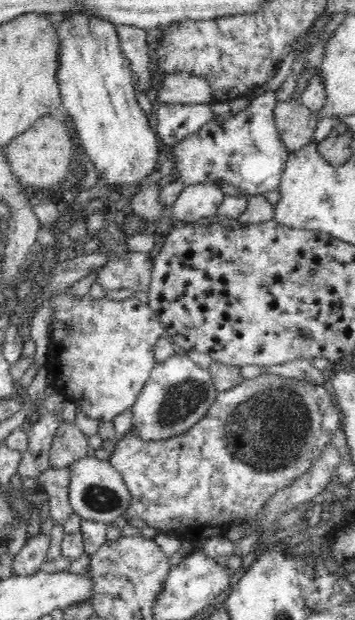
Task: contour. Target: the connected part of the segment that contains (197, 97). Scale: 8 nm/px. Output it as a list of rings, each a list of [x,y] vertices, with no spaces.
[[[184,72],[167,75],[158,89],[161,104],[209,104],[211,87],[205,79]]]

